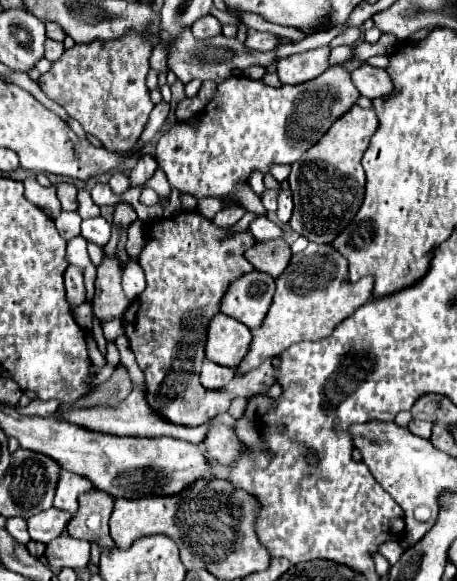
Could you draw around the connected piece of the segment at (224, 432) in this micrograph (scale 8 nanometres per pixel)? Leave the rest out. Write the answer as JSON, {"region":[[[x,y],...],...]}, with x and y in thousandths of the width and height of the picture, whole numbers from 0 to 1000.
{"region":[[[468,730],[446,757],[451,775],[460,778],[460,785],[490,799],[503,802],[503,795],[512,795],[512,788],[521,788],[521,768],[534,768],[530,757],[521,757],[516,744],[499,733],[486,730]]]}

